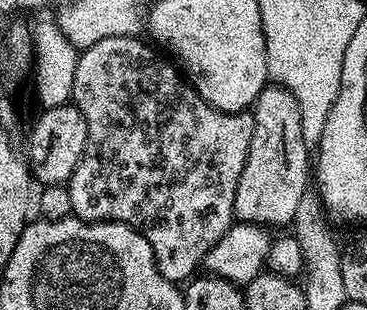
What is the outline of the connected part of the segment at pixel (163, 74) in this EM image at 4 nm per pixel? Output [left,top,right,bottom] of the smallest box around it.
[66,36,253,284]

